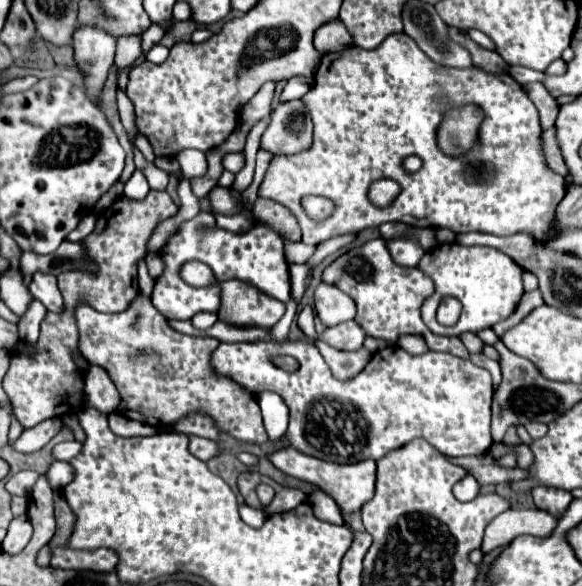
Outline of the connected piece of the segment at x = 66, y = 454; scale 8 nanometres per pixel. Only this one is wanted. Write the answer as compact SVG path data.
M63 441L53 447L53 457L59 461L71 461L81 451L79 441Z

